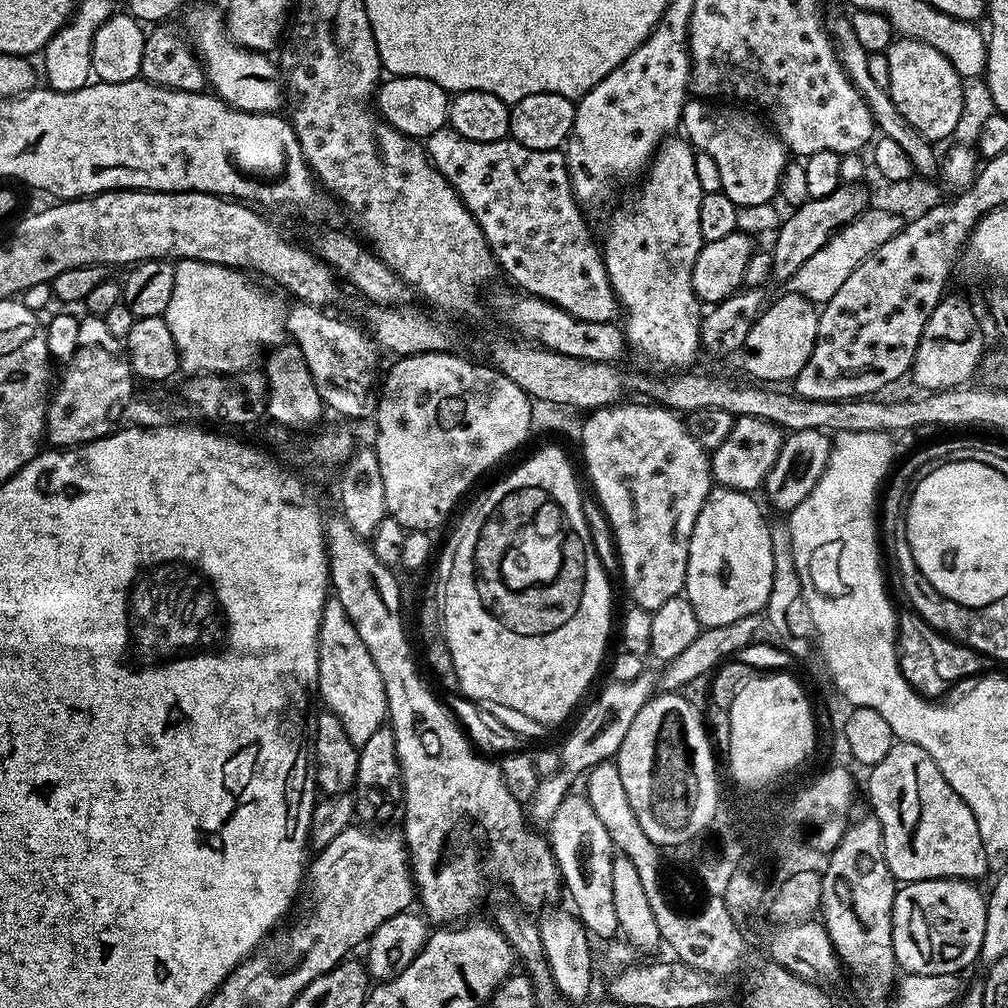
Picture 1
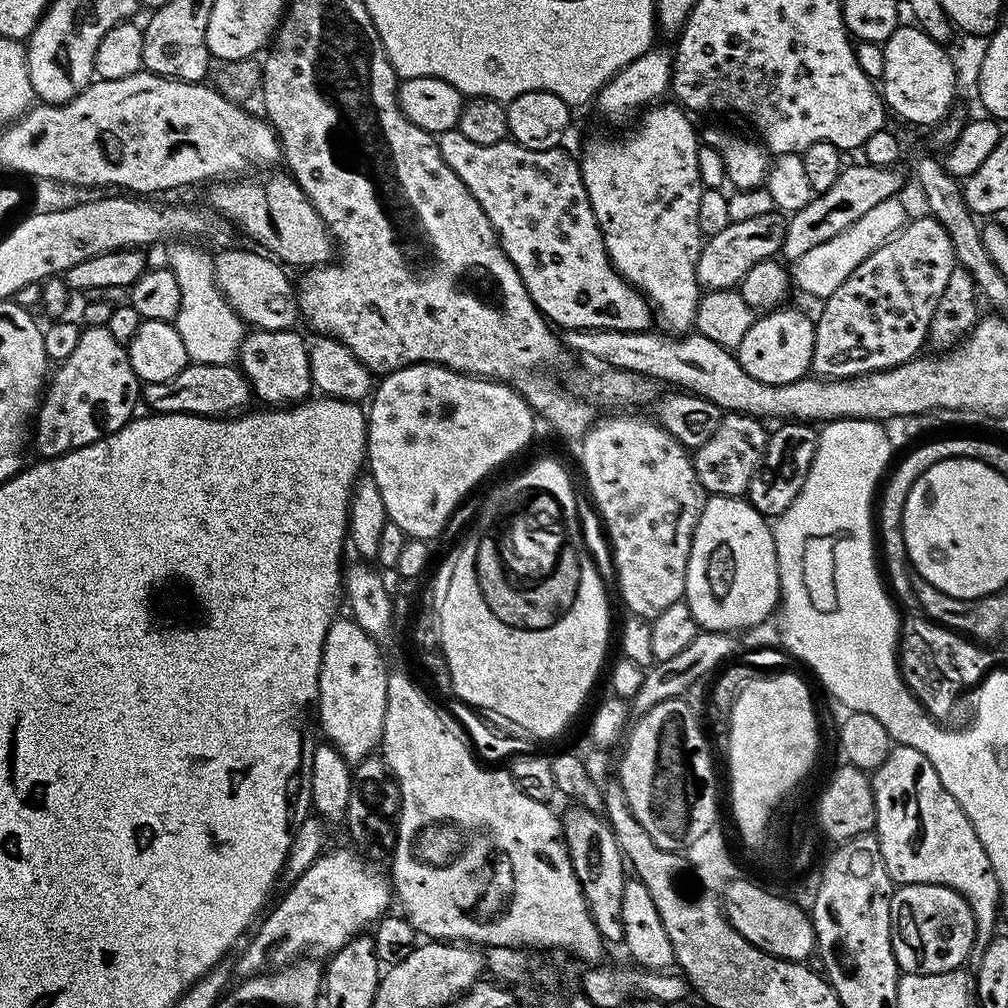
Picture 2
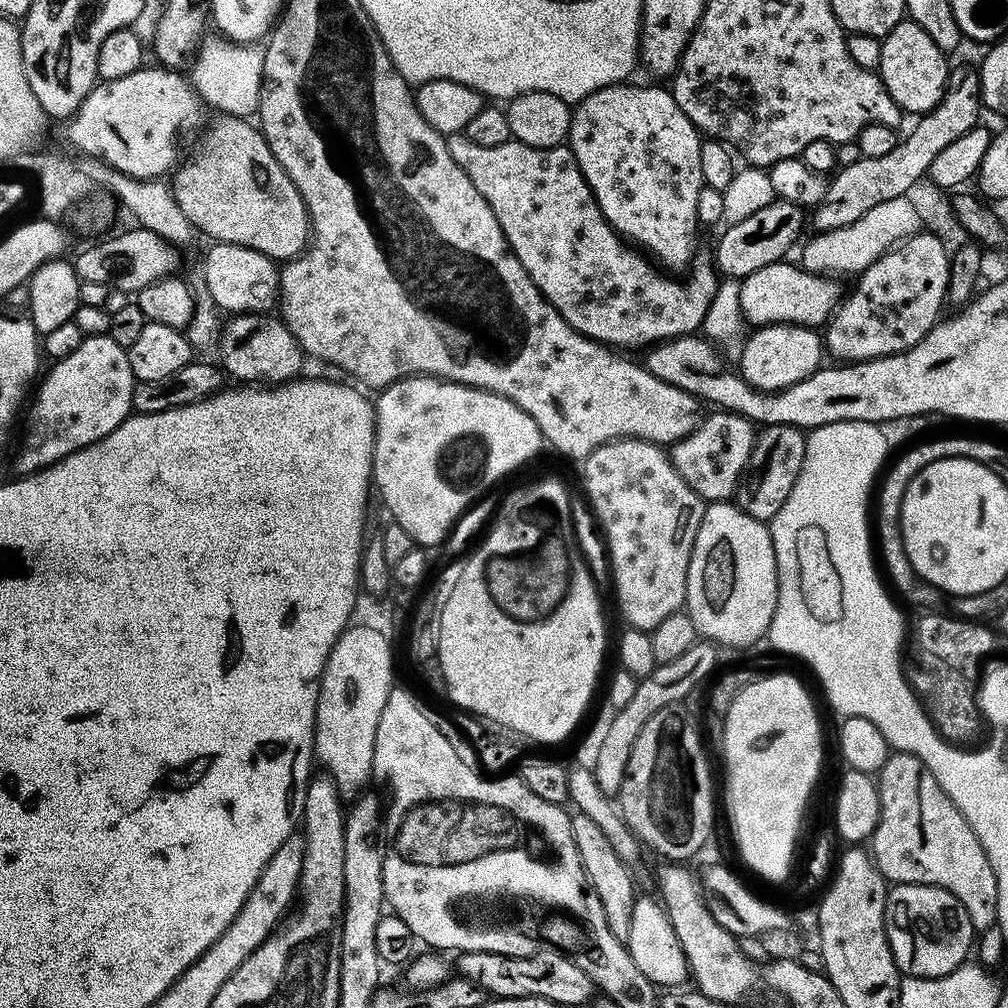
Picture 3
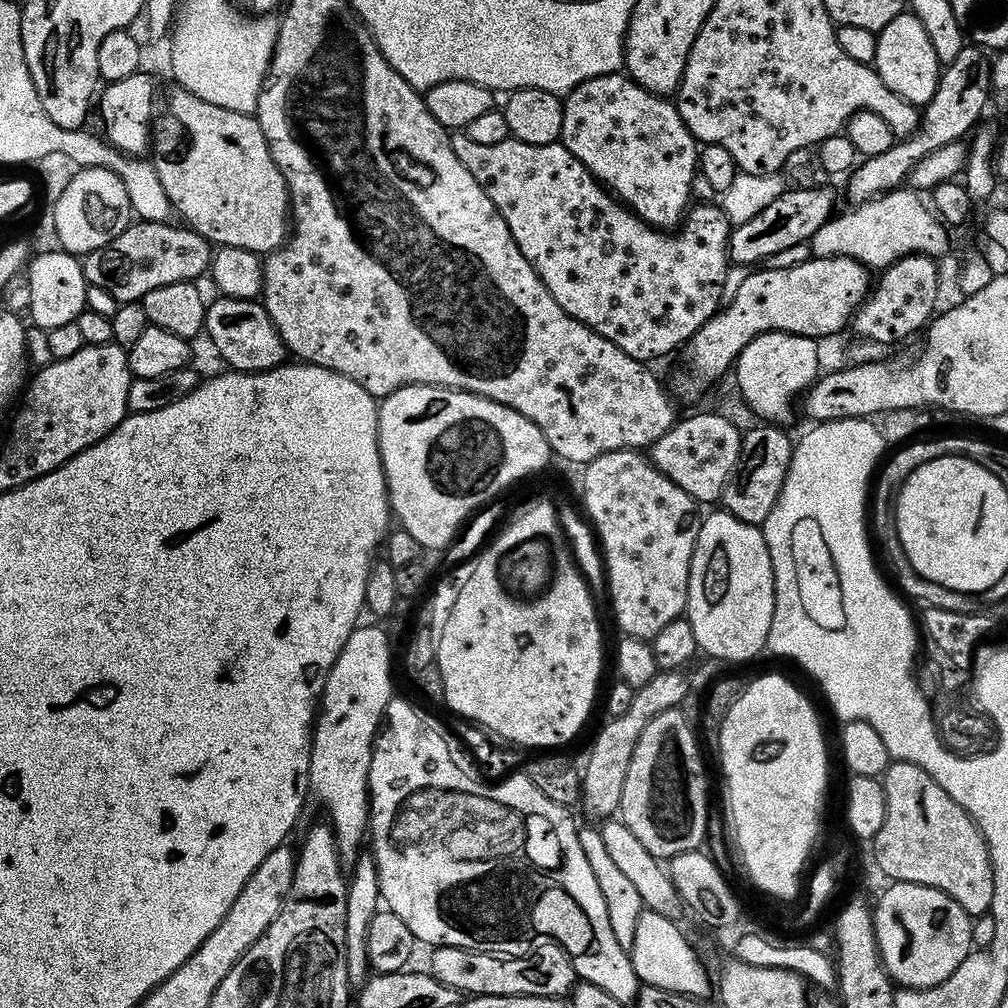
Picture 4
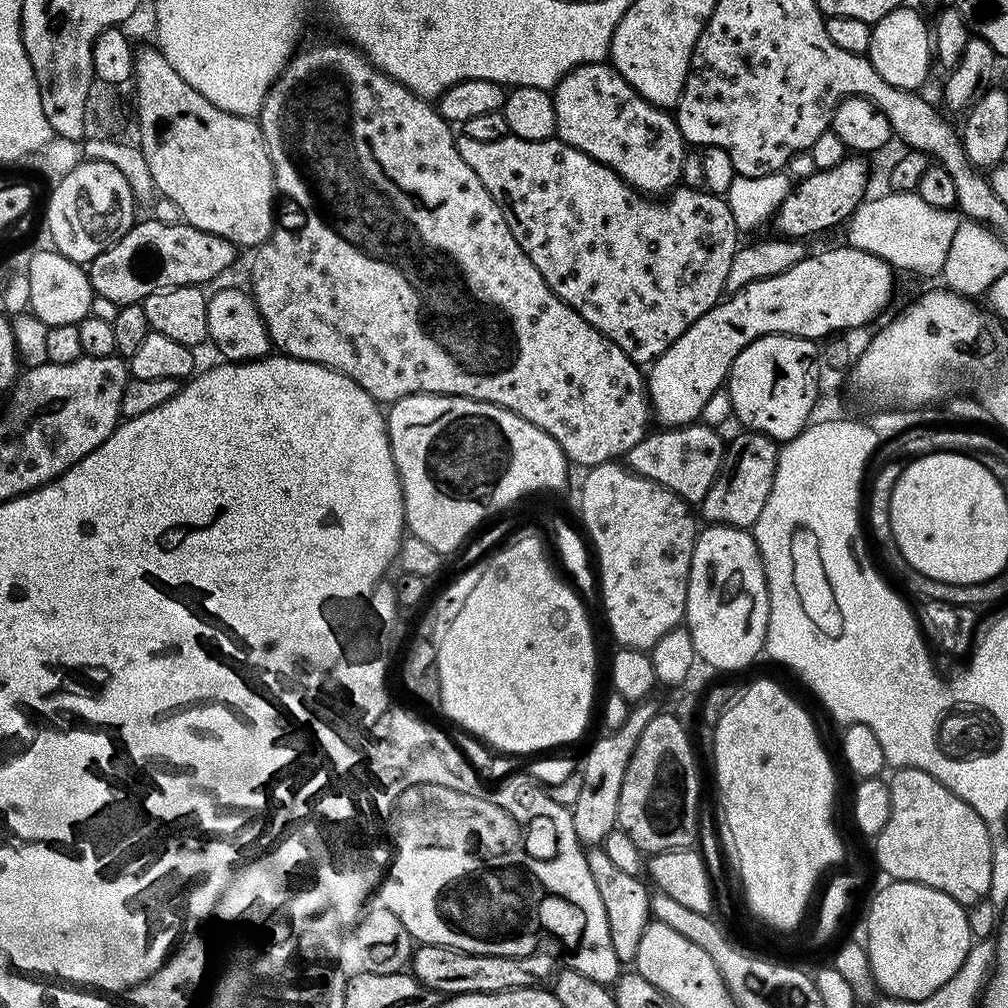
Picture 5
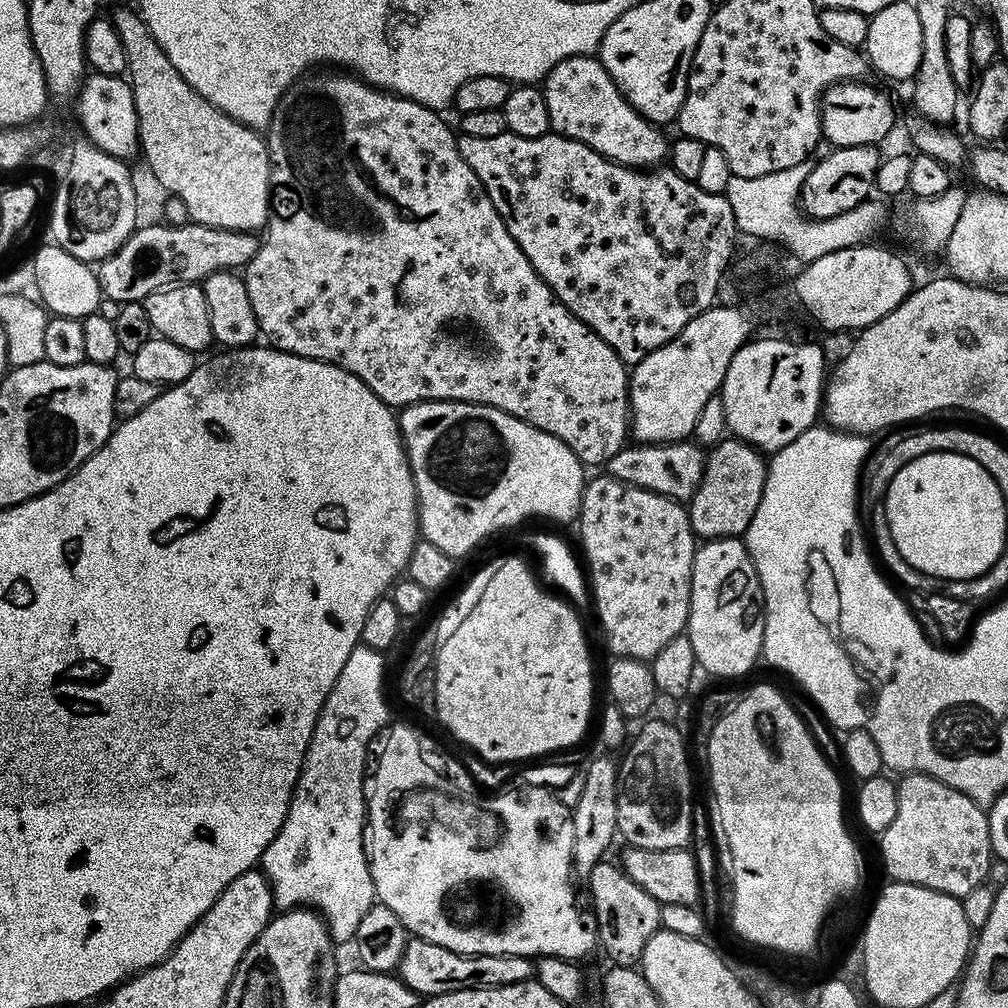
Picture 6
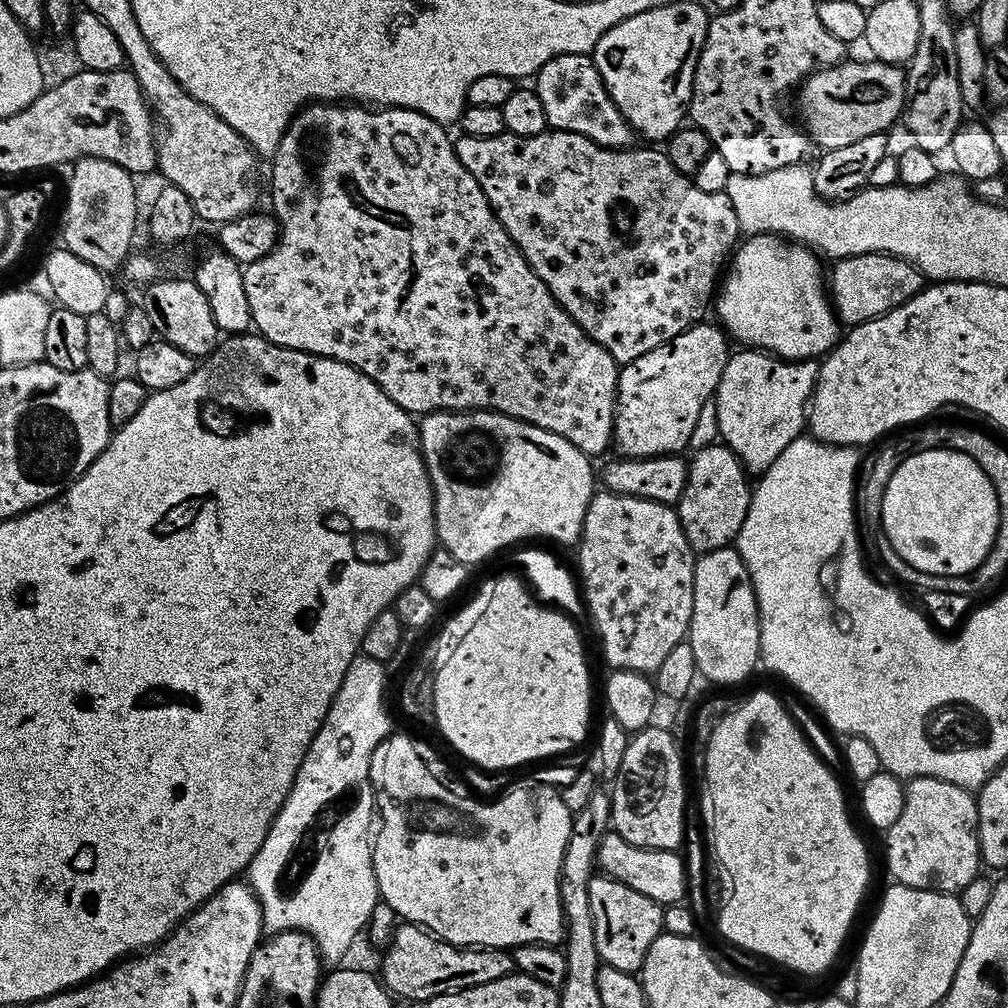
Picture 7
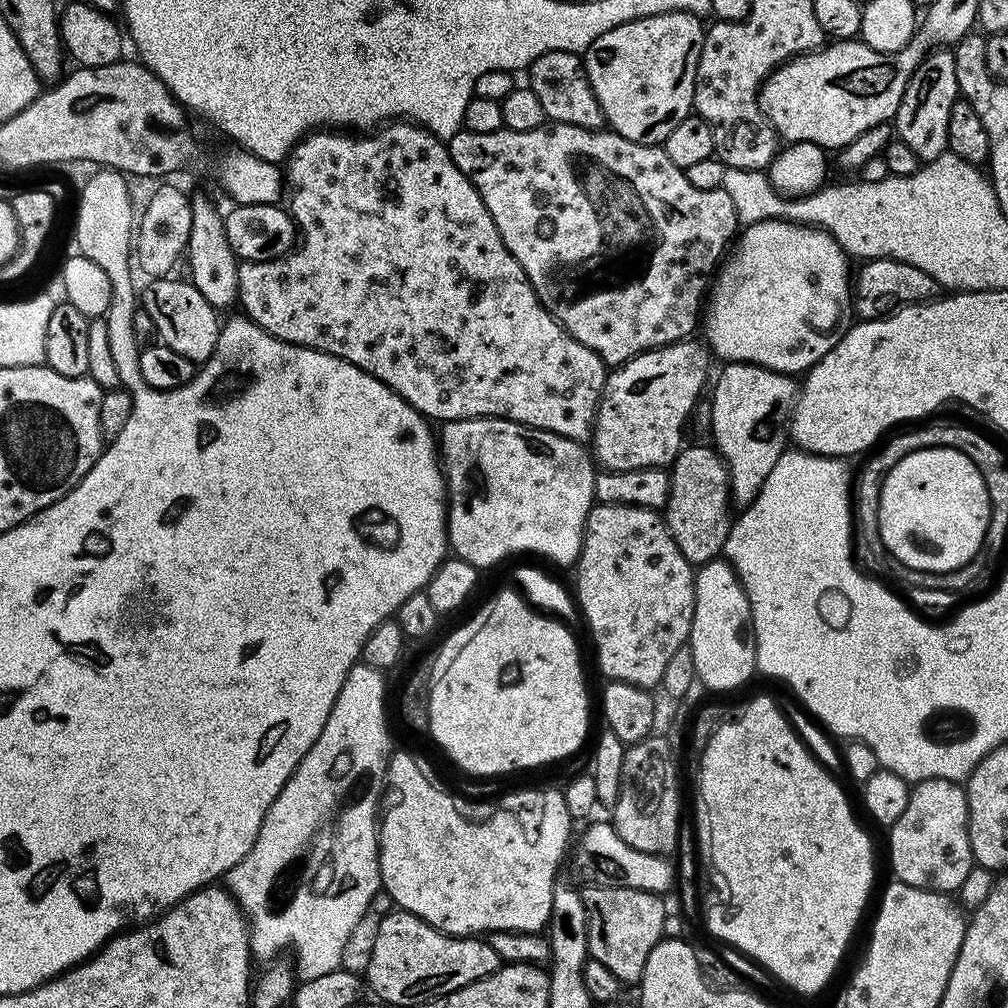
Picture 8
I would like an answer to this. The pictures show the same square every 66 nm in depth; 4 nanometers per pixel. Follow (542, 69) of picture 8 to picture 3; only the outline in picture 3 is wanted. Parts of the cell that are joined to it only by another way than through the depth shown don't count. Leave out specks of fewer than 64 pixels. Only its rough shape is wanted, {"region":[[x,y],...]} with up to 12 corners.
{"region":[[611,84],[566,144],[608,225],[665,269],[698,248],[702,136]]}

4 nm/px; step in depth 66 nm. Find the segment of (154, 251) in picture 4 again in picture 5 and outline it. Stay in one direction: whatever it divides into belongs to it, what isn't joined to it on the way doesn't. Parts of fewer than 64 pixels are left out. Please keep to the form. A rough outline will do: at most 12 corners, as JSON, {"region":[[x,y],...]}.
{"region":[[144,220],[86,271],[95,295],[139,304],[208,286],[238,248],[190,224]]}

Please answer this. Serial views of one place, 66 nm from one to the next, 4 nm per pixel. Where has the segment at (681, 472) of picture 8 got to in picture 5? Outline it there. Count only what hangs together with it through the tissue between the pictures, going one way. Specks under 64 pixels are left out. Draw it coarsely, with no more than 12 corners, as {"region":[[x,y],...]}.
{"region":[[744,430],[698,506],[709,525],[751,529],[770,498],[777,441]]}

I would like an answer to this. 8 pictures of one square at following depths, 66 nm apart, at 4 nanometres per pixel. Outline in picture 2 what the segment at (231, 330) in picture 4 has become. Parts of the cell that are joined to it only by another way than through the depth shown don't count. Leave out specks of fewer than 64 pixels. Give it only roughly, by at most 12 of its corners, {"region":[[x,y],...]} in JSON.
{"region":[[252,330],[238,367],[257,401],[288,406],[313,391],[309,341]]}

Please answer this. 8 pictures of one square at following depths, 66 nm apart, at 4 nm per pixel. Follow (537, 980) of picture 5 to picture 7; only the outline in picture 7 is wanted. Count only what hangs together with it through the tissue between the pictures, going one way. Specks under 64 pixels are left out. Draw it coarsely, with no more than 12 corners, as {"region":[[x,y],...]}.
{"region":[[397,923],[378,975],[429,1000],[516,972],[511,951],[457,948]]}

